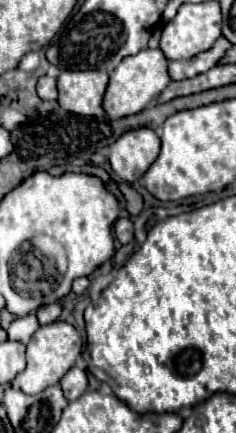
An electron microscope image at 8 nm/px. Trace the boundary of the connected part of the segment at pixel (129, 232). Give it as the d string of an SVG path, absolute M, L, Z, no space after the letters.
M118 218L118 222L114 224L114 234L120 244L128 244L134 236L134 226L132 226L130 218Z

